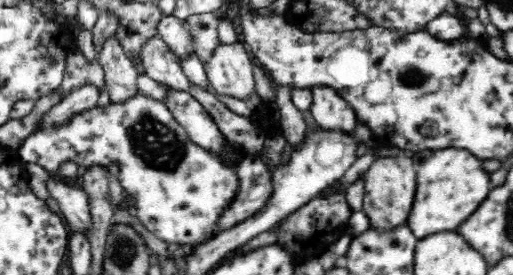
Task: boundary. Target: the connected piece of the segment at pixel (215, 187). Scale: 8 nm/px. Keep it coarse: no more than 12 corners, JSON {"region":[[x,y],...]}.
{"region":[[162,102],[79,112],[17,150],[47,171],[120,163],[134,219],[203,244],[242,190]]}

